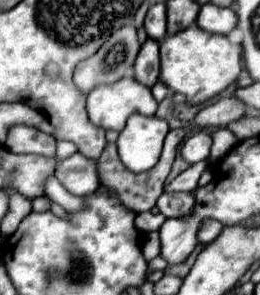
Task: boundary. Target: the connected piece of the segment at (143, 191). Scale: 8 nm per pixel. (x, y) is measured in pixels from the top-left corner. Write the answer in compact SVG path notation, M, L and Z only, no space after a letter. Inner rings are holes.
M172 129L168 135L166 135L166 141L164 141L164 151L162 151L162 157L160 157L160 161L158 161L158 165L154 167L154 169L150 169L148 173L140 173L140 175L136 175L136 173L132 173L132 171L128 171L118 159L118 153L116 153L116 145L114 143L108 143L106 145L106 149L104 149L104 153L100 155L100 159L98 159L98 173L100 173L100 185L102 187L108 187L108 189L112 189L118 197L120 197L120 201L128 207L128 209L132 209L132 211L136 211L136 213L142 213L142 211L150 211L154 205L156 205L156 201L158 201L158 197L164 193L164 179L168 177L168 173L170 173L170 167L172 167L172 161L174 161L174 157L176 157L176 149L178 149L178 145L182 143L182 139L184 139L184 131L182 129Z

